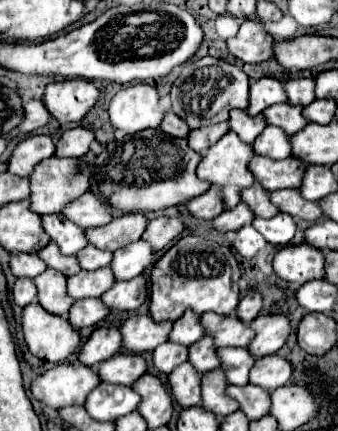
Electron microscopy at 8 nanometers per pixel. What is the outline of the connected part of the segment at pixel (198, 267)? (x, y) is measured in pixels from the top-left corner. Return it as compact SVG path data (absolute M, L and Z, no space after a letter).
M184 236L172 248L168 248L152 266L150 316L154 322L174 322L188 308L198 316L202 316L204 312L232 314L240 300L236 284L238 278L238 262L228 248L200 236Z

